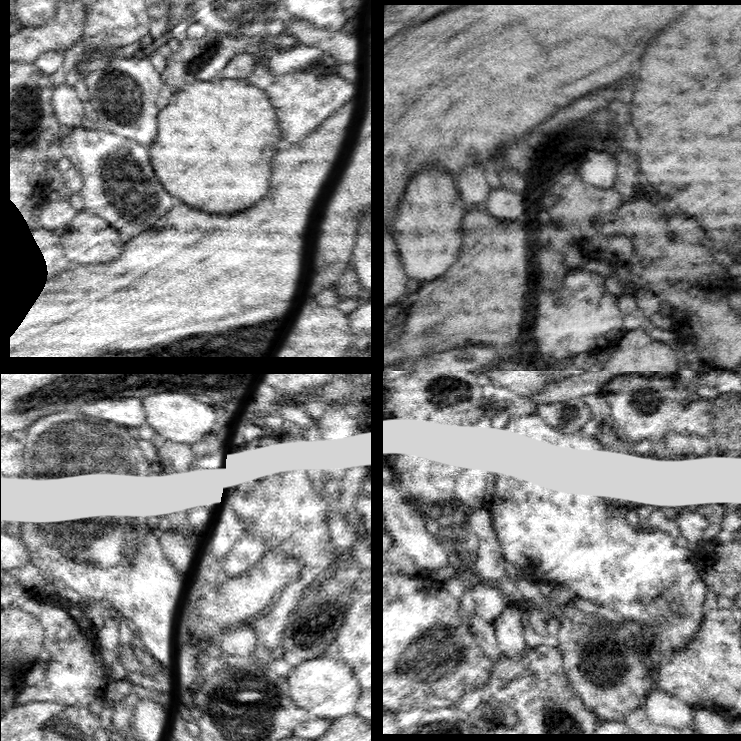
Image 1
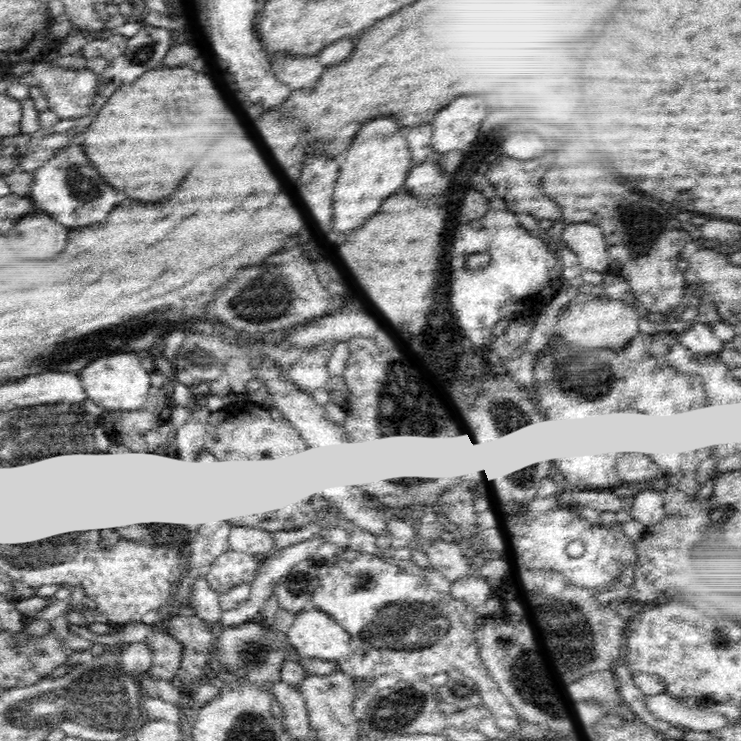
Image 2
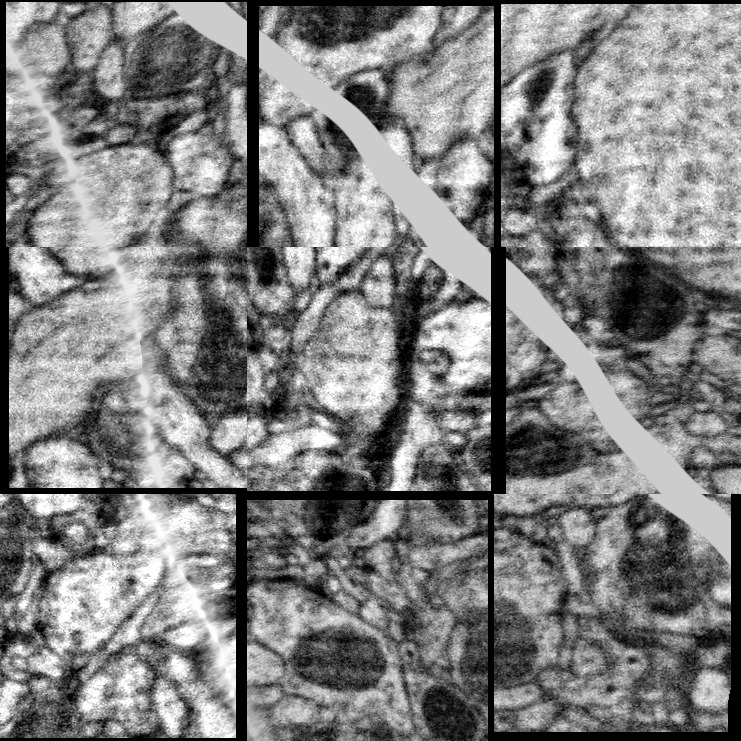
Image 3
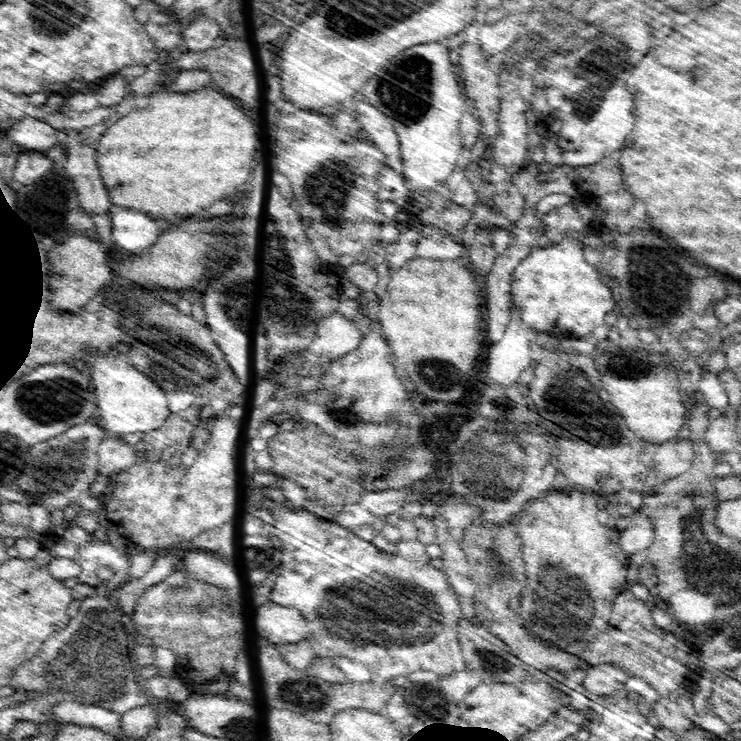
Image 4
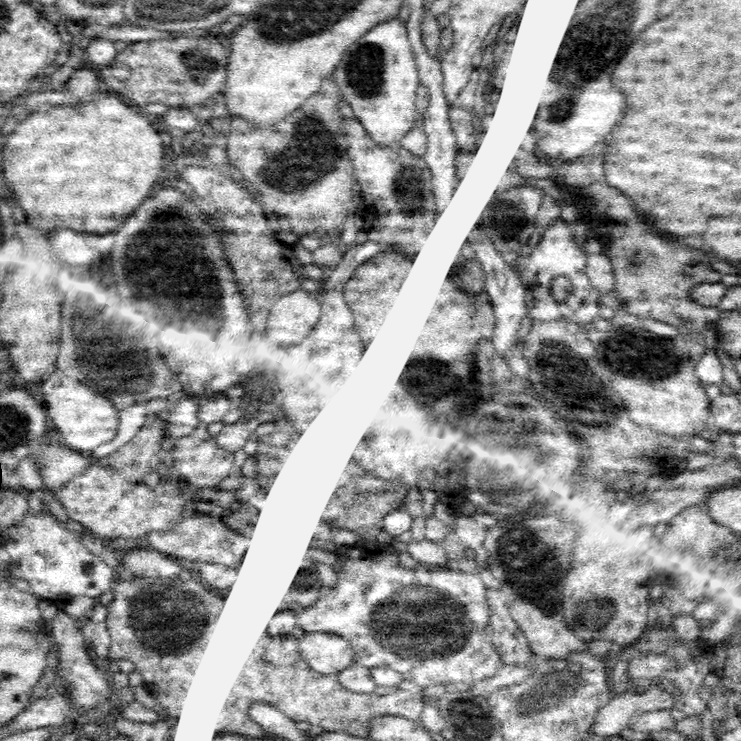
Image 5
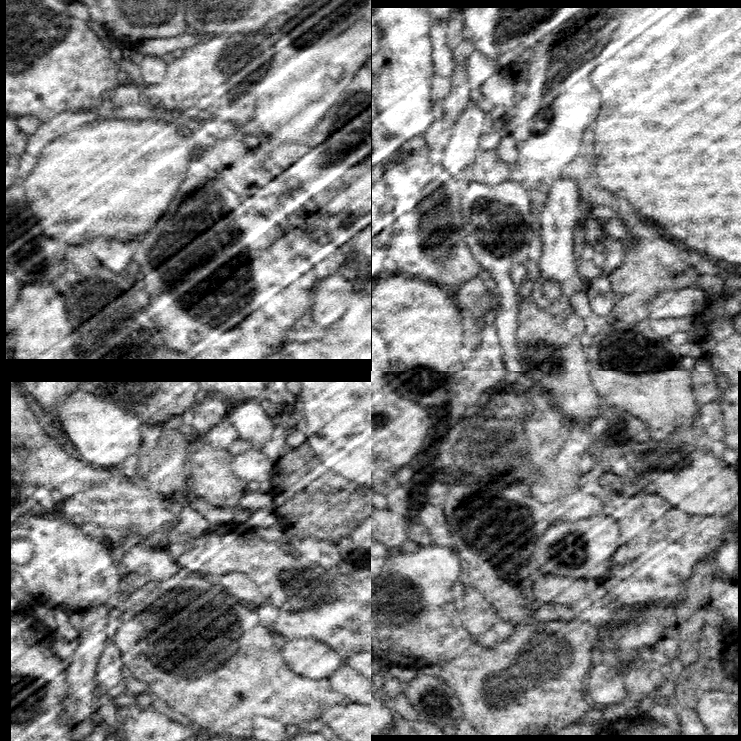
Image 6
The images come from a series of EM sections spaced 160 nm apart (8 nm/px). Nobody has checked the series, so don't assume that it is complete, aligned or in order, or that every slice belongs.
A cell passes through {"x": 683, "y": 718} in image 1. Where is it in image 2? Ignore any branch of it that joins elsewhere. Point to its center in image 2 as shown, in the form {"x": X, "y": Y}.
{"x": 678, "y": 713}

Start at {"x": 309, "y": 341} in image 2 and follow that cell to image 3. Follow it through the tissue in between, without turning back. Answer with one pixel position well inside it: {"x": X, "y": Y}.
{"x": 228, "y": 437}

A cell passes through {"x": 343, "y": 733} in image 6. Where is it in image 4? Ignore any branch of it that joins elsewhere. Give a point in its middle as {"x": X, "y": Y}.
{"x": 358, "y": 735}

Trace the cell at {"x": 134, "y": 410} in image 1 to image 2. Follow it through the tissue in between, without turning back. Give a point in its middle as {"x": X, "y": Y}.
{"x": 39, "y": 389}

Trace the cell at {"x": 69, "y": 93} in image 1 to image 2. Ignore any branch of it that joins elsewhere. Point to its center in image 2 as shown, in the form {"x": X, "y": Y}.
{"x": 4, "y": 118}

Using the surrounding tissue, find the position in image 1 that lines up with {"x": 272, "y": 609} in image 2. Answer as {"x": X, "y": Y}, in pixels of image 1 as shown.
{"x": 271, "y": 664}

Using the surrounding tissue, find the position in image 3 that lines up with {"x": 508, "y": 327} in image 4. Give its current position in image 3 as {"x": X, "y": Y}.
{"x": 428, "y": 379}

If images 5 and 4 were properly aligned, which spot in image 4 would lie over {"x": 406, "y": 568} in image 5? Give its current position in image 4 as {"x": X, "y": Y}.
{"x": 374, "y": 554}

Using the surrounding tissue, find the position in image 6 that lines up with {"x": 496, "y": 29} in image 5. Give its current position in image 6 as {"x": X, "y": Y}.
{"x": 520, "y": 48}

